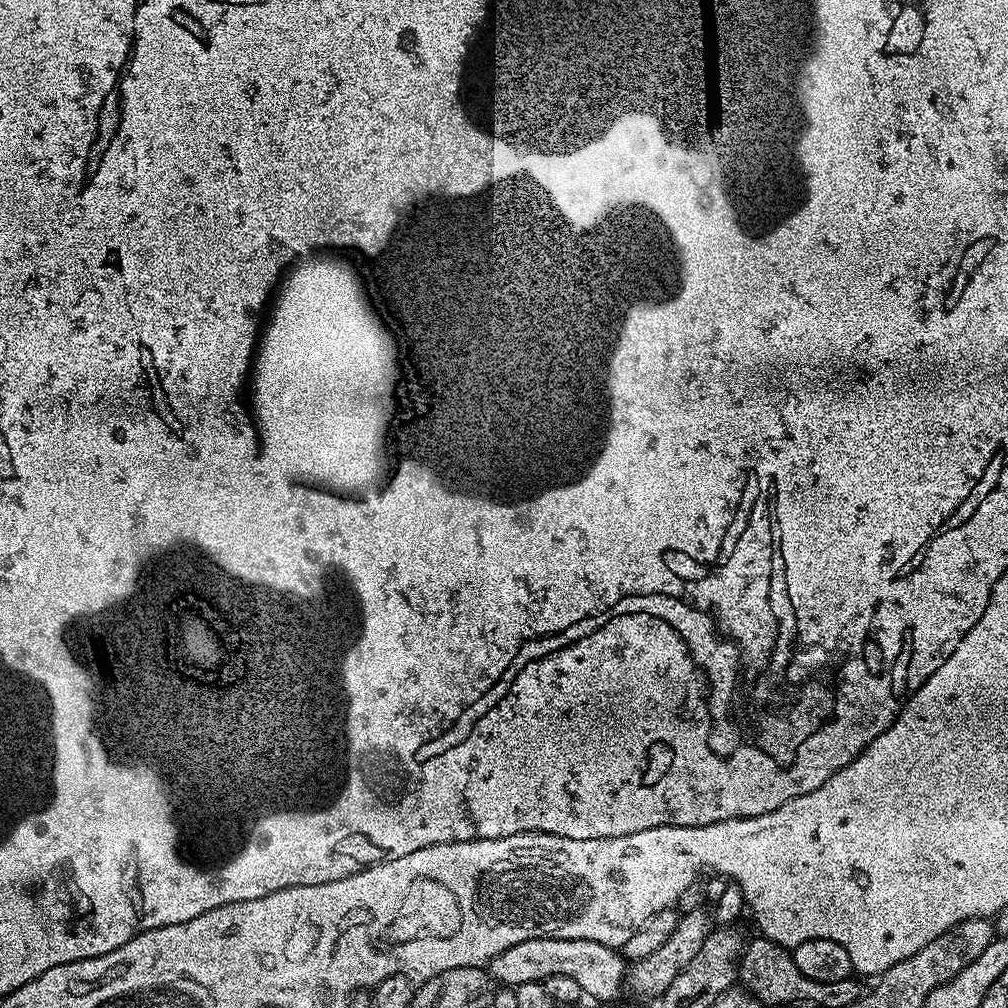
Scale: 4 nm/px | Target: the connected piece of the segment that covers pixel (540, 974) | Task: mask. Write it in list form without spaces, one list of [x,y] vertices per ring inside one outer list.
[[[530,938],[526,942],[518,942],[494,959],[489,960],[486,971],[497,985],[525,984],[561,975],[570,978],[581,987],[585,997],[593,996],[596,1000],[612,1000],[622,992],[626,971],[626,960],[617,949],[593,940],[575,940],[574,938]]]

